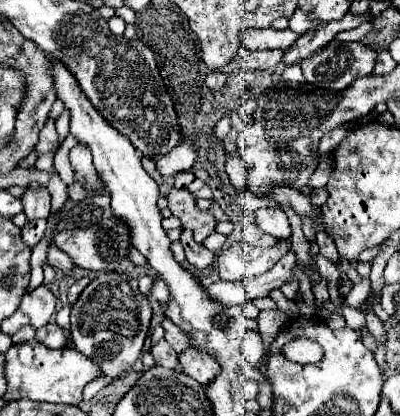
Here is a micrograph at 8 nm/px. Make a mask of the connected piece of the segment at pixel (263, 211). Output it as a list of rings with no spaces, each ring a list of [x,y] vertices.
[[[261,207],[259,211],[255,211],[255,223],[275,235],[277,239],[287,239],[291,237],[291,225],[287,221],[287,215],[281,209],[269,209],[269,207]]]

